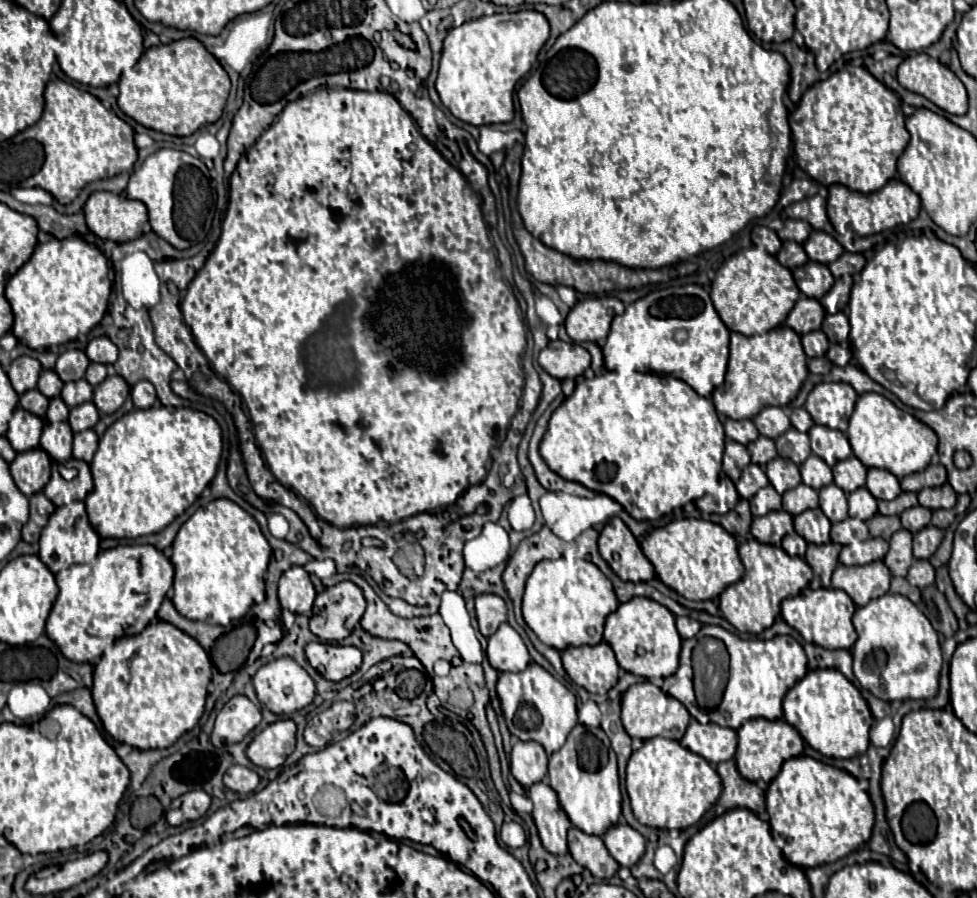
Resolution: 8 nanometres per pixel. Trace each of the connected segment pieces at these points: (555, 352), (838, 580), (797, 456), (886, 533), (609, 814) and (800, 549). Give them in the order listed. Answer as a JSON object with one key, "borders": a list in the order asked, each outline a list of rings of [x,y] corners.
{"borders":[[[[550,341],[538,355],[540,367],[556,379],[580,377],[590,367],[590,353],[578,343]]],[[[882,561],[852,567],[840,563],[832,575],[832,587],[846,591],[856,605],[866,605],[870,599],[888,591],[890,579],[890,569]]],[[[790,427],[786,433],[782,433],[776,439],[776,449],[778,449],[780,457],[790,459],[796,465],[804,463],[810,457],[810,453],[812,453],[810,451],[810,439],[808,439],[808,435],[800,433],[800,431],[794,431],[794,427]]],[[[876,513],[872,519],[866,521],[868,529],[870,529],[870,535],[872,537],[882,537],[882,539],[890,539],[892,533],[896,533],[898,529],[902,529],[902,523],[900,523],[900,517],[898,515],[880,515]]],[[[576,725],[572,733],[568,735],[564,747],[554,751],[548,759],[548,779],[546,783],[556,791],[558,801],[562,809],[566,811],[572,825],[586,831],[588,835],[602,835],[610,823],[616,823],[622,813],[622,793],[620,793],[620,777],[616,767],[616,755],[610,751],[610,761],[598,769],[598,771],[586,771],[578,765],[578,753],[576,753],[576,739],[580,737],[580,731],[586,731],[584,725]]],[[[792,533],[792,535],[786,535],[782,539],[782,547],[788,555],[798,555],[798,557],[804,557],[806,553],[806,541],[798,535],[798,533]]]]}

